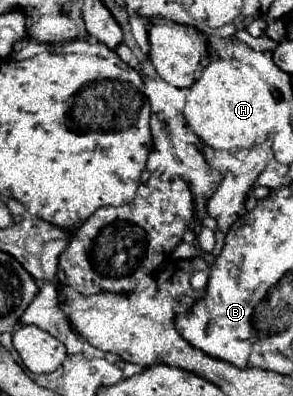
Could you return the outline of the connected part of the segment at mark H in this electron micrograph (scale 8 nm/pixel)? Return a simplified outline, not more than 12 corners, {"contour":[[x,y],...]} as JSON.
{"contour":[[213,59],[190,129],[214,149],[260,145],[276,97],[254,67]]}

